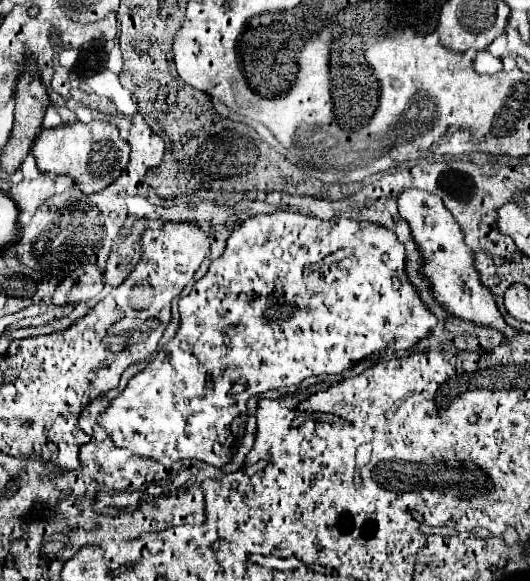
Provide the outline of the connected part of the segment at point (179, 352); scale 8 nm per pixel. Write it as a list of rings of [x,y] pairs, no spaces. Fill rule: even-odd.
[[[283,210],[243,220],[243,224],[237,226],[233,230],[233,234],[229,236],[223,256],[219,260],[213,260],[211,266],[209,266],[209,272],[193,284],[187,298],[181,298],[179,310],[181,310],[181,326],[179,326],[177,336],[167,346],[163,346],[159,350],[155,360],[151,360],[145,370],[141,370],[137,376],[133,376],[129,380],[123,394],[117,396],[111,402],[111,406],[105,410],[105,414],[101,414],[97,418],[97,422],[107,430],[107,434],[111,436],[111,440],[119,448],[125,448],[131,454],[153,458],[153,460],[161,462],[165,466],[171,466],[171,462],[185,460],[185,458],[203,460],[203,462],[213,464],[217,468],[221,468],[225,462],[229,462],[231,450],[233,450],[233,438],[235,438],[231,434],[231,422],[233,422],[233,418],[237,418],[237,406],[245,408],[245,406],[241,406],[241,402],[237,404],[237,394],[231,392],[233,384],[237,384],[239,380],[243,380],[243,384],[247,384],[247,390],[239,396],[245,404],[245,400],[249,396],[257,396],[257,394],[273,390],[273,388],[287,388],[287,386],[299,384],[307,376],[341,374],[347,368],[351,368],[355,362],[367,358],[373,352],[407,350],[413,344],[417,344],[421,338],[425,338],[433,326],[437,326],[437,318],[427,310],[427,306],[421,302],[419,294],[415,292],[415,288],[409,284],[409,280],[405,276],[405,250],[403,250],[403,244],[399,244],[397,236],[393,236],[393,232],[389,232],[383,226],[357,222],[357,220],[349,220],[349,218],[321,220],[321,218],[315,218],[315,216],[291,214],[291,212],[283,212]],[[279,282],[283,284],[283,288],[277,286]],[[145,410],[149,410],[149,418],[143,420],[141,424],[119,424],[119,418],[127,418],[127,412],[141,412],[143,414]],[[217,444],[225,448],[223,454],[215,454],[213,448]]]

